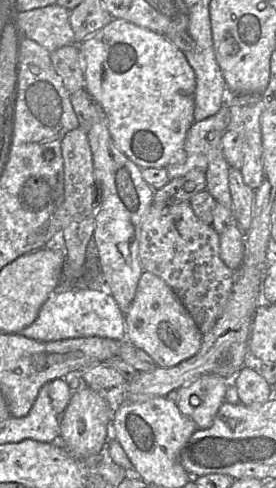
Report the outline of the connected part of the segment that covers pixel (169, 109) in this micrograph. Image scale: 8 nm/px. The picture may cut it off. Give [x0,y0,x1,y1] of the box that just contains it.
[79,19,196,168]

